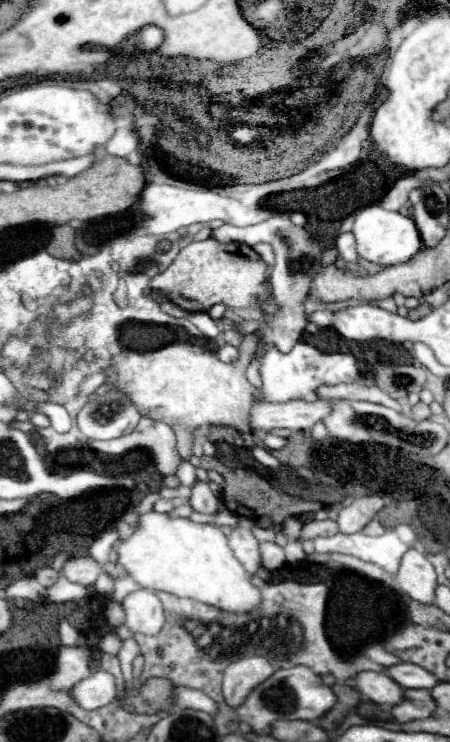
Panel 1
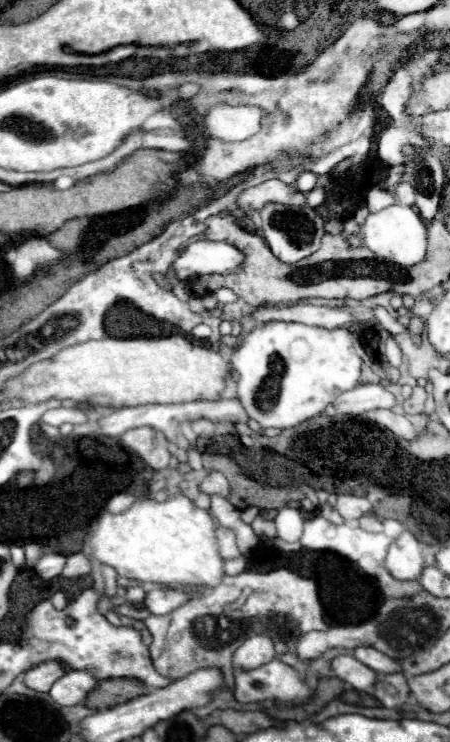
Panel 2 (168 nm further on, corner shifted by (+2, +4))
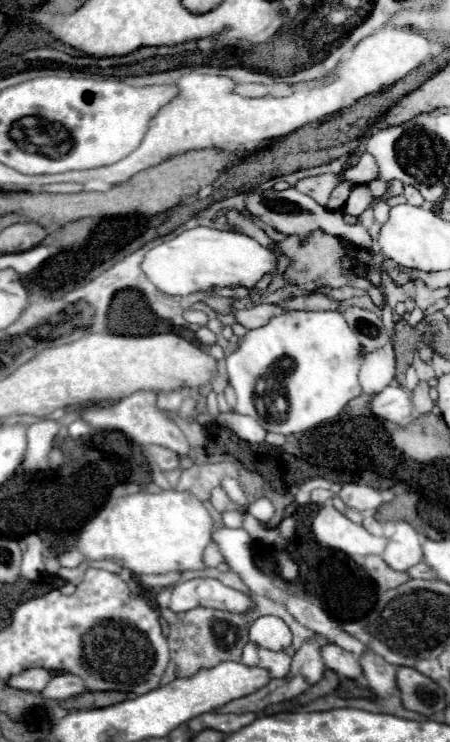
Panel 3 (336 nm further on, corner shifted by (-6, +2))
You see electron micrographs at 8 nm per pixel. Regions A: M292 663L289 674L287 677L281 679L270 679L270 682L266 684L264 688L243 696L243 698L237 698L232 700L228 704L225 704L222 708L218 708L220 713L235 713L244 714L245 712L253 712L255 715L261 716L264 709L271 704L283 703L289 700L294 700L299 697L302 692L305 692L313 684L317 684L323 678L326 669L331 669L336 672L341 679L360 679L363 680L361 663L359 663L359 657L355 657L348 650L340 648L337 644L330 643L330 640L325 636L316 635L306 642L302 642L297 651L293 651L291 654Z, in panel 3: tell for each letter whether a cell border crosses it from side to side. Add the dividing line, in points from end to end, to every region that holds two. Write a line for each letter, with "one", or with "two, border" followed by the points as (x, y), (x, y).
A: two, border (330, 643), (325, 643), (320, 648), (320, 656), (326, 668)

